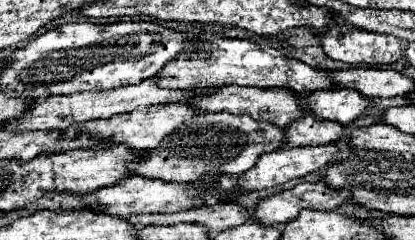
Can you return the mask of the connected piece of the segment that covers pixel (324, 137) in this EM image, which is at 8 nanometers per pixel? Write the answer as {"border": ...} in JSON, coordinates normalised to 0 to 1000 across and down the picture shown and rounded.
{"border":[[[737,471],[728,504],[708,504],[708,521],[694,521],[684,554],[689,554],[689,604],[699,613],[790,604],[819,571],[824,521],[790,496],[771,496],[752,471]]]}

